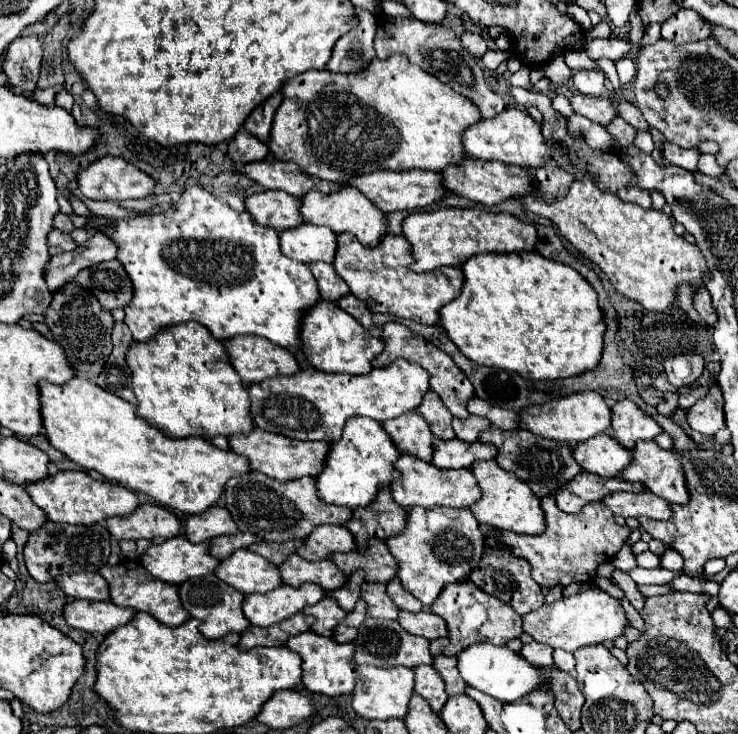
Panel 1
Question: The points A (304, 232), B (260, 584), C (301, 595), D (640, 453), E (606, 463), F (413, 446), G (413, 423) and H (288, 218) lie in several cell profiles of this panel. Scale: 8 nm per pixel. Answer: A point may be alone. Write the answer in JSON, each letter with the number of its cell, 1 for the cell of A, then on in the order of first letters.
{"A":1,"B":2,"C":3,"D":4,"E":5,"F":6,"G":6,"H":7}

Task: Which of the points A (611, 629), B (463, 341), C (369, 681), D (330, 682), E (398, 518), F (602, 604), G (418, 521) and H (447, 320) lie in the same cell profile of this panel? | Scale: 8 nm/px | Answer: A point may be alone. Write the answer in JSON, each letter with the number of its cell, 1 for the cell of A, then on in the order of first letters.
{"A":1,"B":2,"C":3,"D":4,"E":5,"F":1,"G":6,"H":2}

